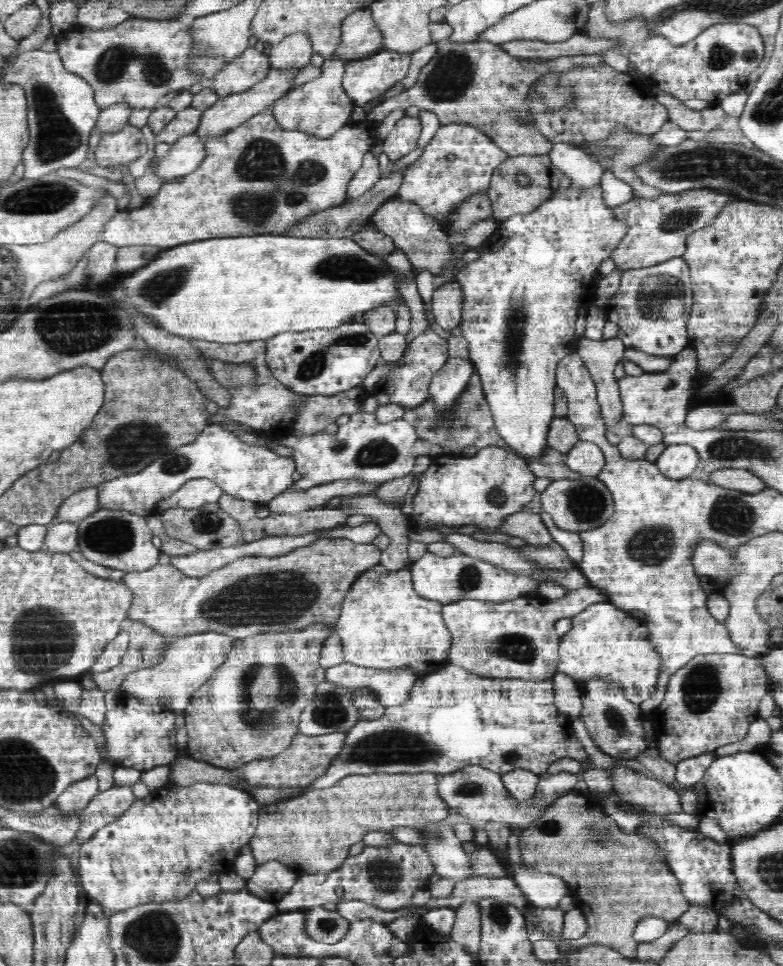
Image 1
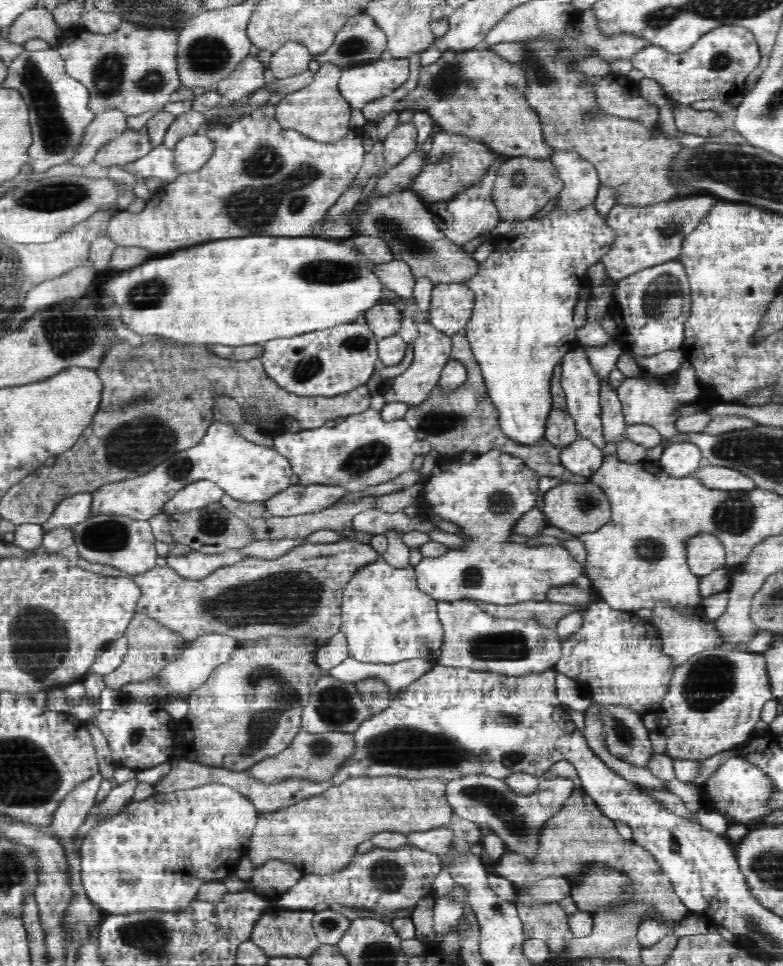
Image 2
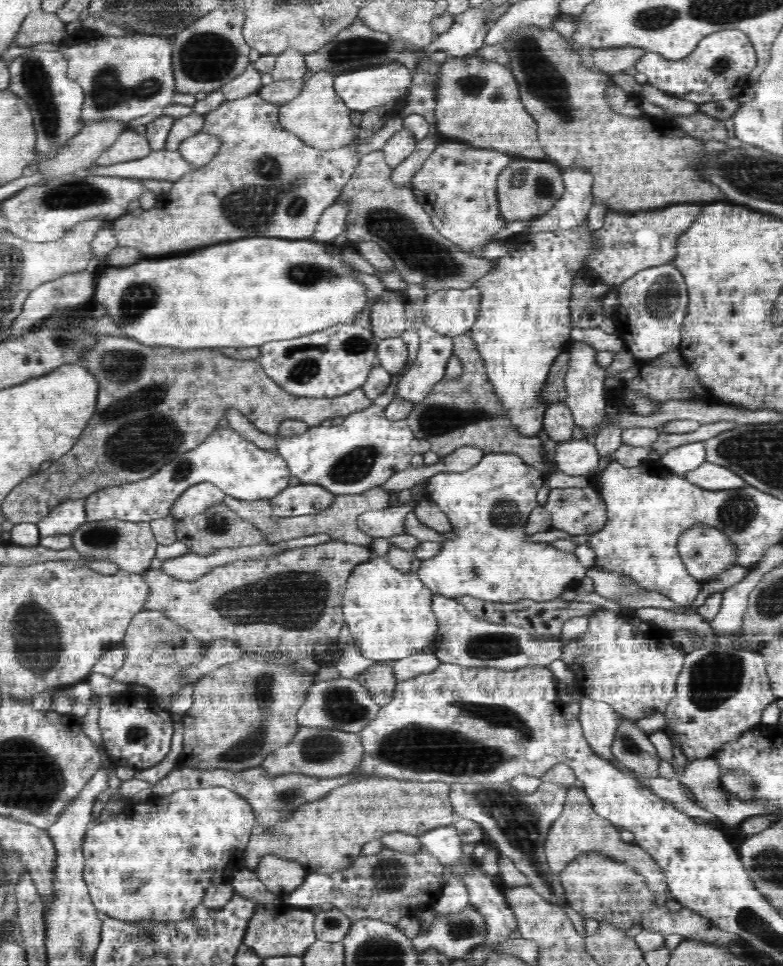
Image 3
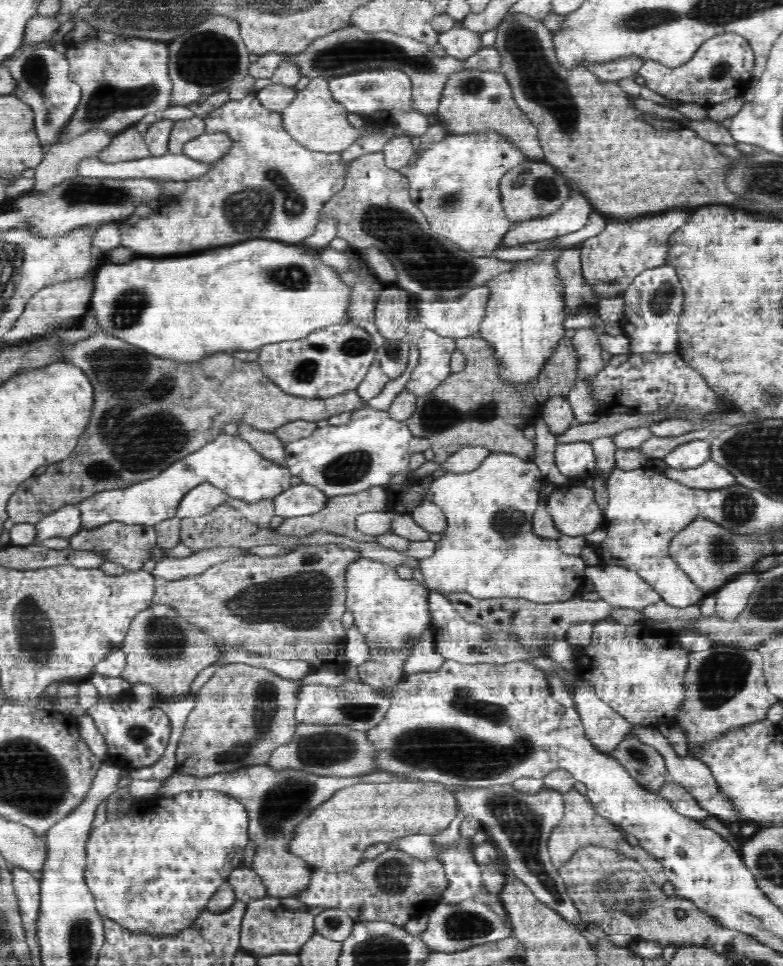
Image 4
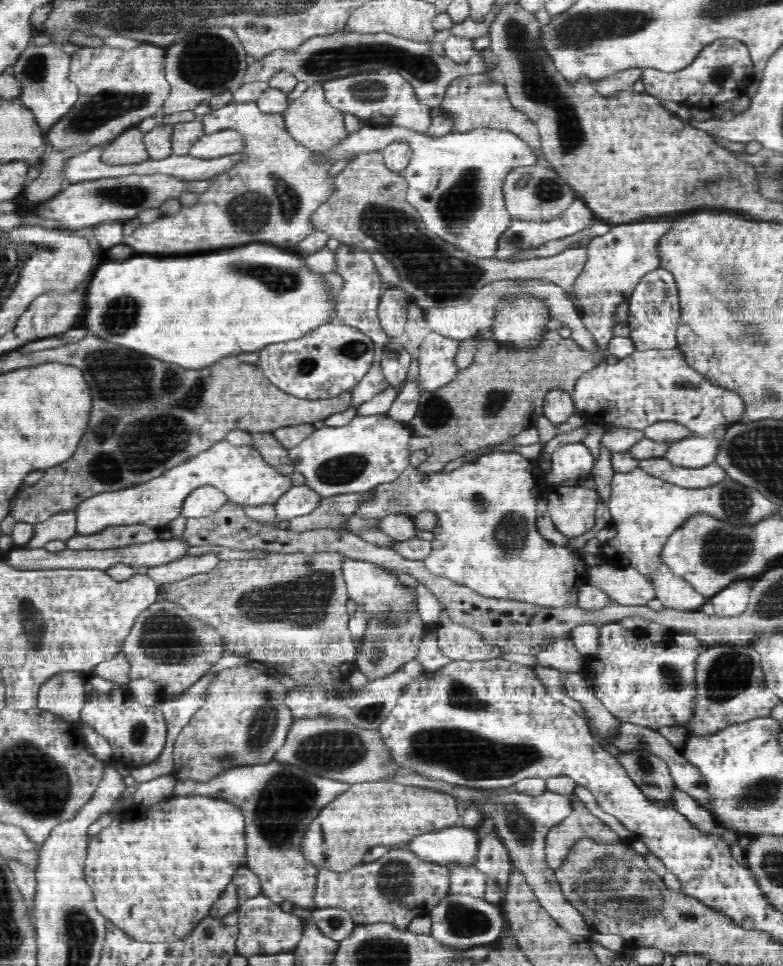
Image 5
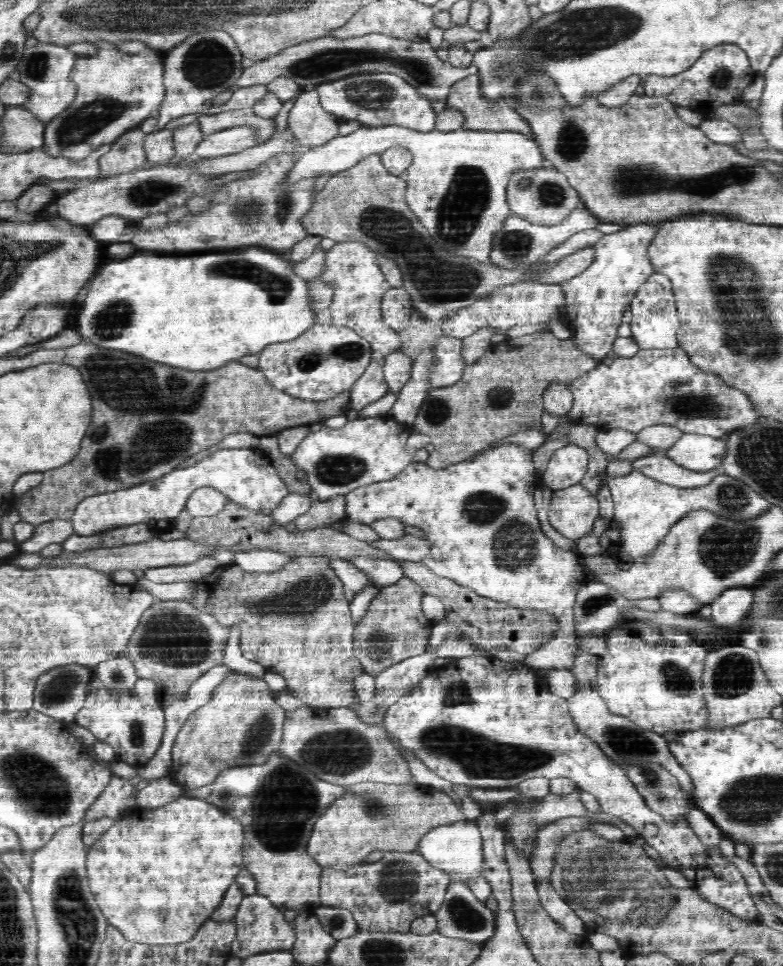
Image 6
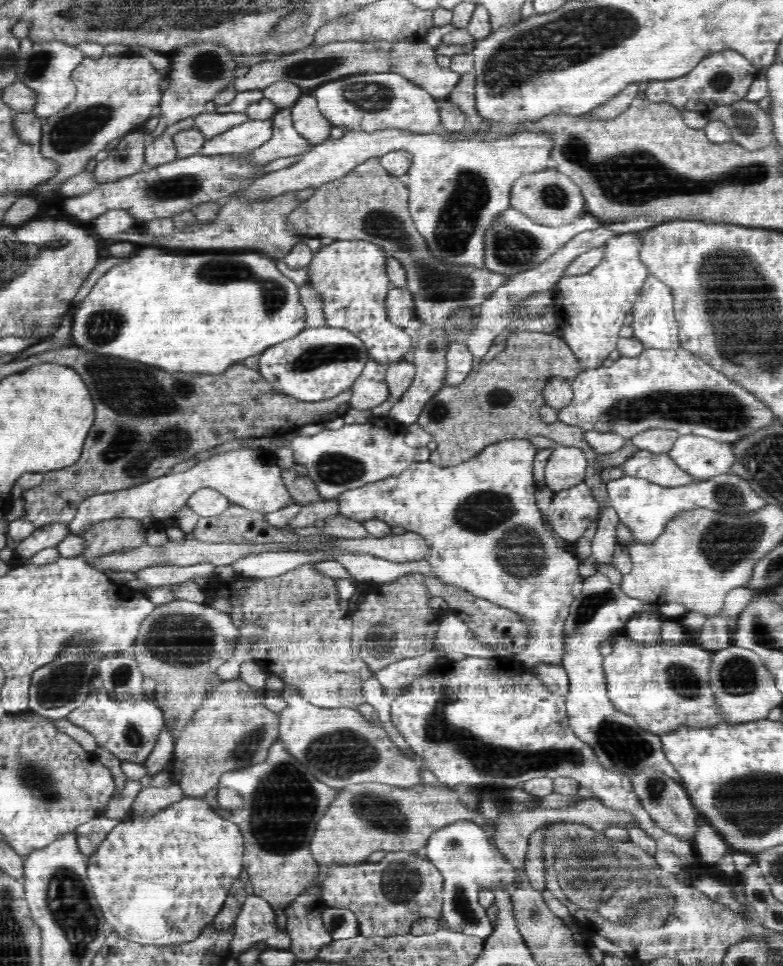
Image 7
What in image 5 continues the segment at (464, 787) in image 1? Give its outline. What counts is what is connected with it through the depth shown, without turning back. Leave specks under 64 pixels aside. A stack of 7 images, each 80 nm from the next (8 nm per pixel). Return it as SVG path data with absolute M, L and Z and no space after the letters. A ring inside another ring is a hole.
M510 789L510 794L496 794L486 802L480 802L480 813L486 818L496 820L496 834L506 845L511 863L533 888L538 903L546 910L560 927L574 935L590 937L593 932L588 928L584 917L574 908L562 893L562 886L555 877L556 869L550 869L545 862L545 838L547 832L570 816L570 795L546 791L532 798L527 794L518 794Z

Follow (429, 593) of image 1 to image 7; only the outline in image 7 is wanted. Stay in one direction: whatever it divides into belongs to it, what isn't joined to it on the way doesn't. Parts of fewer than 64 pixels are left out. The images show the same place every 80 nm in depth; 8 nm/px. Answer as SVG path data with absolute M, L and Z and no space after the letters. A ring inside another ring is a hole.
M528 439L500 441L461 464L442 468L429 461L415 461L401 475L368 483L337 496L341 516L356 522L378 520L391 528L401 526L417 533L429 542L425 559L443 582L469 590L474 596L519 614L529 633L526 648L517 657L529 669L562 664L565 620L585 581L579 571L582 560L558 545L553 532L546 529L536 504L535 493L539 486L534 480L533 463L538 450Z

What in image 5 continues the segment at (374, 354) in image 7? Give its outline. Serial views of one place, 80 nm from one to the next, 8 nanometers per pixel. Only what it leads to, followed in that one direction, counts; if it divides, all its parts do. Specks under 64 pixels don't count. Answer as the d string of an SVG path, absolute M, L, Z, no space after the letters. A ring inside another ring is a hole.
M341 244L335 251L335 272L338 276L342 276L344 280L343 288L338 291L335 316L338 318L337 322L348 324L363 332L367 338L372 340L374 346L386 348L392 339L386 335L386 332L380 326L378 304L387 285L383 282L378 269L374 266L370 254L371 251L344 244Z

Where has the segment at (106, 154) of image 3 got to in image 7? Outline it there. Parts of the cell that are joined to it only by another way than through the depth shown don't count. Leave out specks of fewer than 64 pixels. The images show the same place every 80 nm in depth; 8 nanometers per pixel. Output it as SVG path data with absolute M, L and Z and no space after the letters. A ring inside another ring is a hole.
M140 130L127 133L110 149L107 159L96 163L94 182L104 184L145 170L145 148L149 137Z

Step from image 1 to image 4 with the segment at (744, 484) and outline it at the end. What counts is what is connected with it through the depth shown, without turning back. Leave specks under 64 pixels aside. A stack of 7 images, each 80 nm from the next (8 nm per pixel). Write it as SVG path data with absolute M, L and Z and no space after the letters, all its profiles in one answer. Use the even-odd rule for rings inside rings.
M655 460L656 471L660 471L667 477L680 481L690 488L697 489L721 489L732 487L737 483L733 473L728 472L722 466L712 460L697 468L690 468L682 471L671 470L663 463L663 460Z

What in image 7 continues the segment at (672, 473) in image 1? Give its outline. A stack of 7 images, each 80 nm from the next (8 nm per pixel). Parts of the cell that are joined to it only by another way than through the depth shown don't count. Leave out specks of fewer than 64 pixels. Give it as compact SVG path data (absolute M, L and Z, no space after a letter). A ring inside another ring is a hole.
M678 435L668 454L679 468L702 481L730 474L731 466L735 464L734 448L730 443L705 436Z

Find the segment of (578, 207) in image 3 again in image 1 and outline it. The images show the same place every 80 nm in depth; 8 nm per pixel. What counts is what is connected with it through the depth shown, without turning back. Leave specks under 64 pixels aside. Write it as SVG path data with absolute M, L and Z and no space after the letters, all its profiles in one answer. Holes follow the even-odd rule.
M554 143L548 155L553 166L570 178L570 187L592 189L601 184L605 167L581 148L568 143Z

